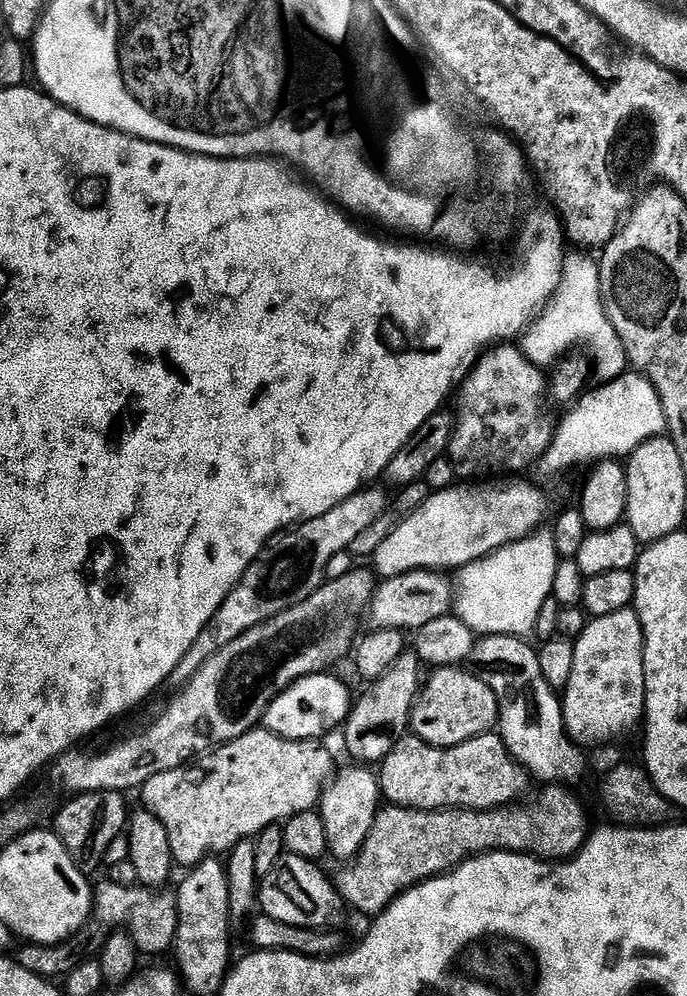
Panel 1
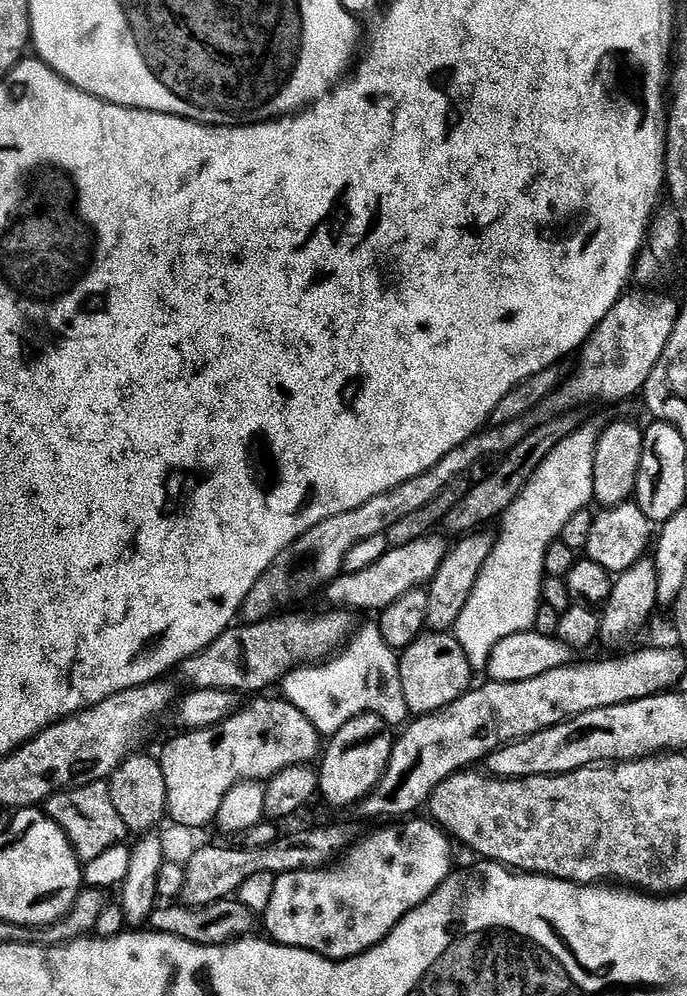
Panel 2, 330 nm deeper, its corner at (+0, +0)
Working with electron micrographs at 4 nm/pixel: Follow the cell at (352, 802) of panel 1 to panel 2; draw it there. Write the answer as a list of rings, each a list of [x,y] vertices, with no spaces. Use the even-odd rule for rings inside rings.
[[[371,714],[359,716],[342,730],[338,730],[327,741],[328,749],[318,765],[319,795],[324,795],[328,804],[336,808],[348,808],[359,805],[364,797],[369,796],[376,783],[384,776],[386,766],[390,762],[390,754],[394,743],[393,737],[388,737],[389,729],[379,716]],[[385,728],[385,729],[384,729]]]

